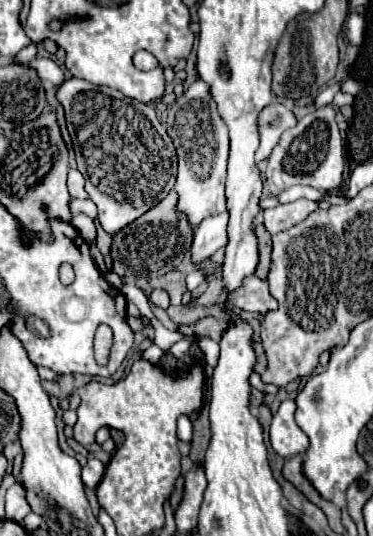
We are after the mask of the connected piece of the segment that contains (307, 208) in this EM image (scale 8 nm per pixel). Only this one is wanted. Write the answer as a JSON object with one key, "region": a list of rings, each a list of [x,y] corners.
{"region":[[[298,199],[294,203],[264,209],[264,225],[272,235],[276,235],[280,231],[290,229],[294,223],[300,223],[302,219],[306,219],[314,209],[318,209],[318,203],[308,199]]]}

